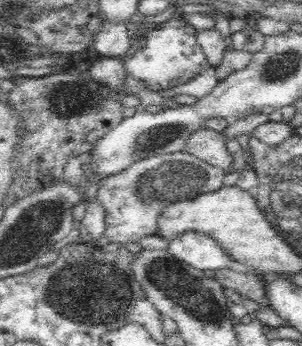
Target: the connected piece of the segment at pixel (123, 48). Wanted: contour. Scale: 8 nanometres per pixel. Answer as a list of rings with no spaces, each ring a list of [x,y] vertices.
[[[106,18],[95,33],[93,44],[99,55],[123,57],[131,44],[128,23],[116,22],[116,18]]]

